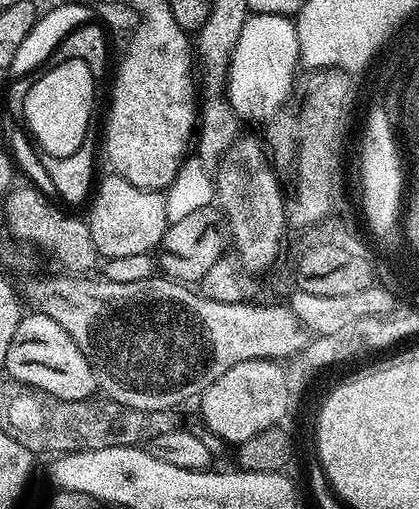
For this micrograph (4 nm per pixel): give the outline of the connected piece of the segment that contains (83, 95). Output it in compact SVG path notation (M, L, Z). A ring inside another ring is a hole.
M66 60L58 68L50 68L26 92L22 113L30 133L36 137L35 145L50 157L64 158L78 151L83 138L90 134L88 121L92 118L92 101L96 98L97 79L82 60Z

